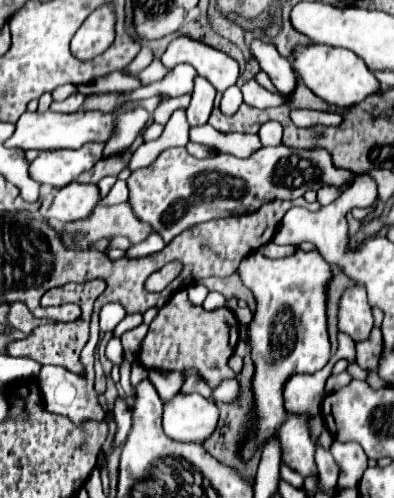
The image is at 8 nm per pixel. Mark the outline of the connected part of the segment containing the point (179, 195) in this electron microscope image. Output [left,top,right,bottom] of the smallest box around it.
[130,147,354,243]

